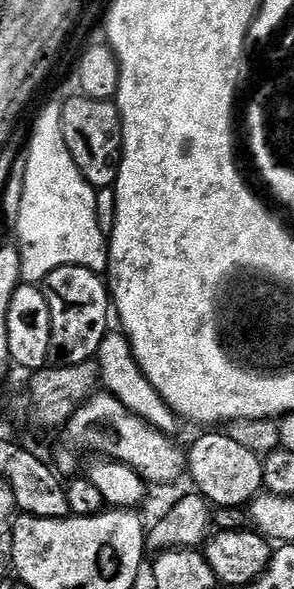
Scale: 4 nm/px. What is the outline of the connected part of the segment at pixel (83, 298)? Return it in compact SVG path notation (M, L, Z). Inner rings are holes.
M61 267L44 279L43 287L53 322L49 363L55 367L77 367L90 362L106 337L106 328L110 326L111 291L106 280L89 268Z

